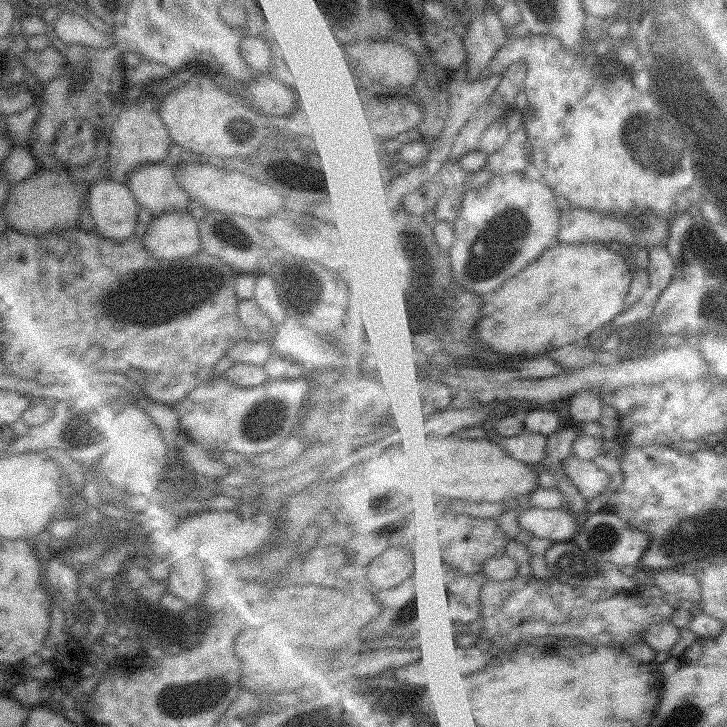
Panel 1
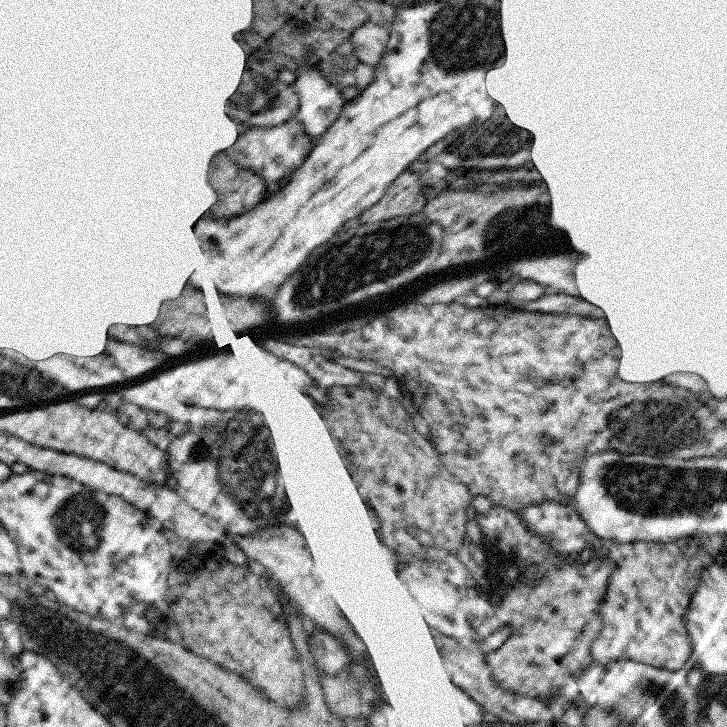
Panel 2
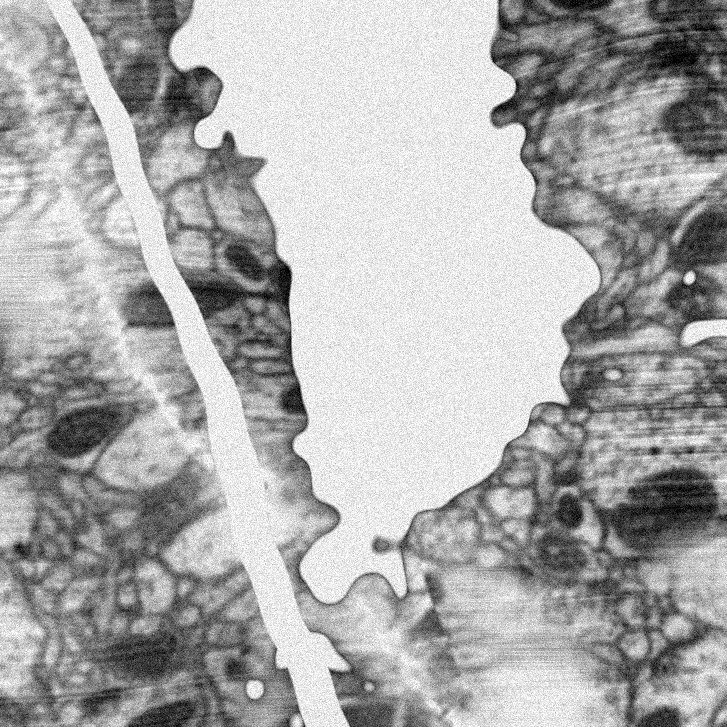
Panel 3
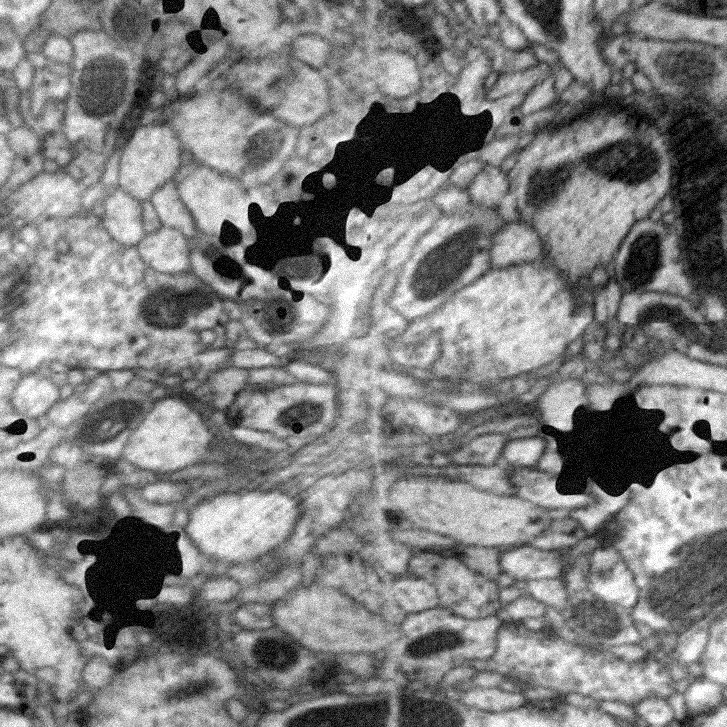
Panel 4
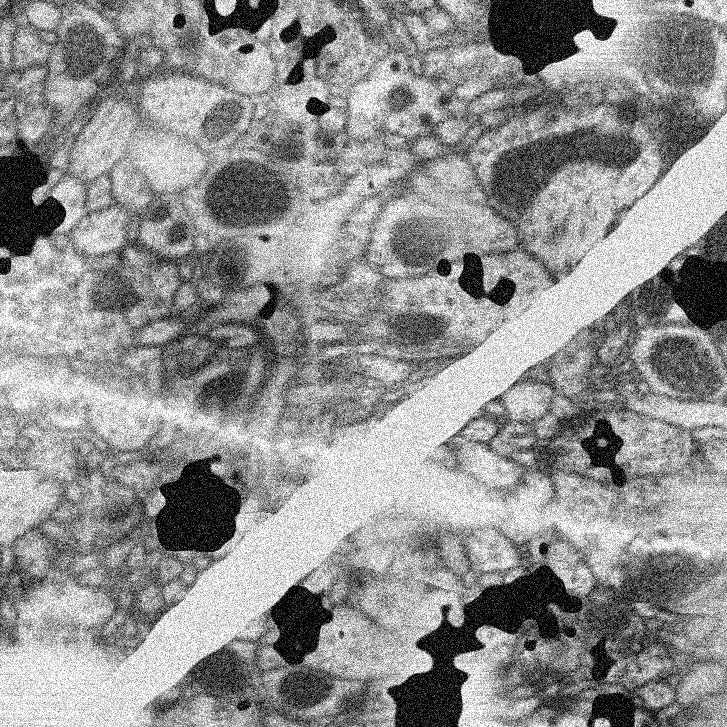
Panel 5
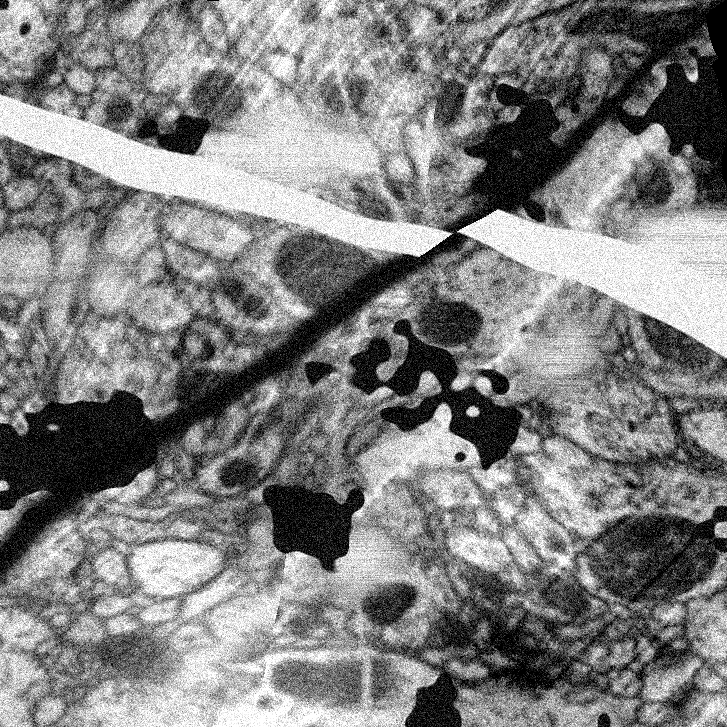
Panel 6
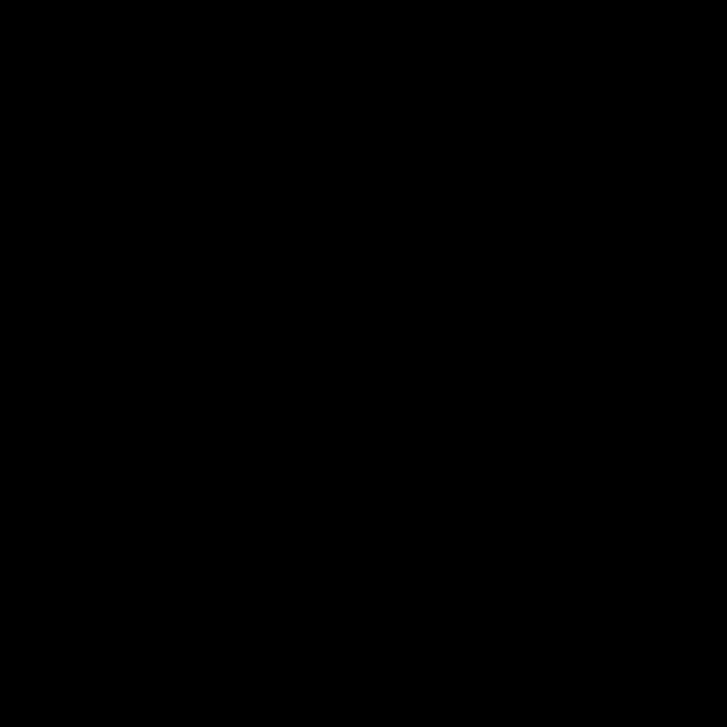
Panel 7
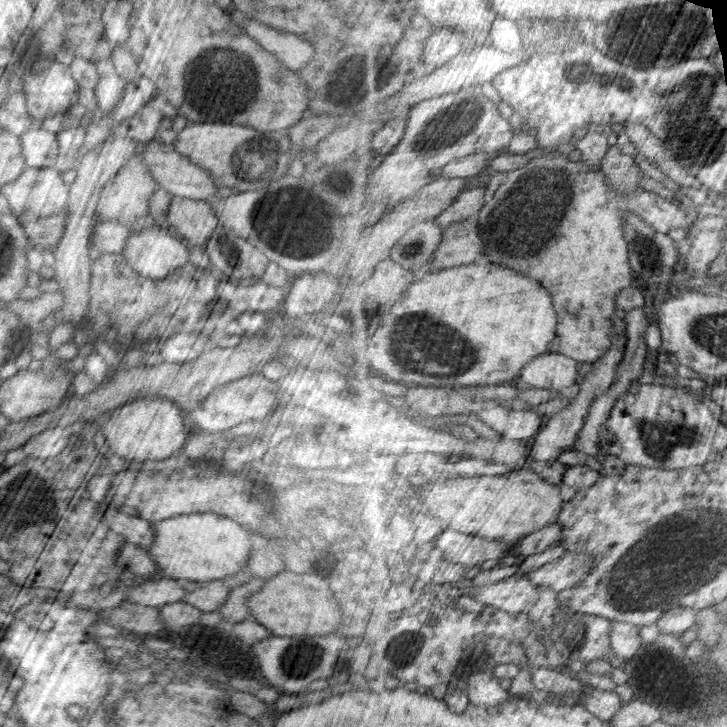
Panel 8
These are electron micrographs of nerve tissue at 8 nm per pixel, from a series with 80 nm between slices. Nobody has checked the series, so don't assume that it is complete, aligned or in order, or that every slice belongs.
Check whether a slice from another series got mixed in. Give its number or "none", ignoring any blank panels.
2

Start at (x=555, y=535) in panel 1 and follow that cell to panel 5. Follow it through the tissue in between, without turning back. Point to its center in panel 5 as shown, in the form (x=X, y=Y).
(x=492, y=552)

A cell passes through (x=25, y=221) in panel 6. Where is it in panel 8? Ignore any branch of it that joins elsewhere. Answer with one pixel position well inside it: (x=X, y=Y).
(x=71, y=142)

